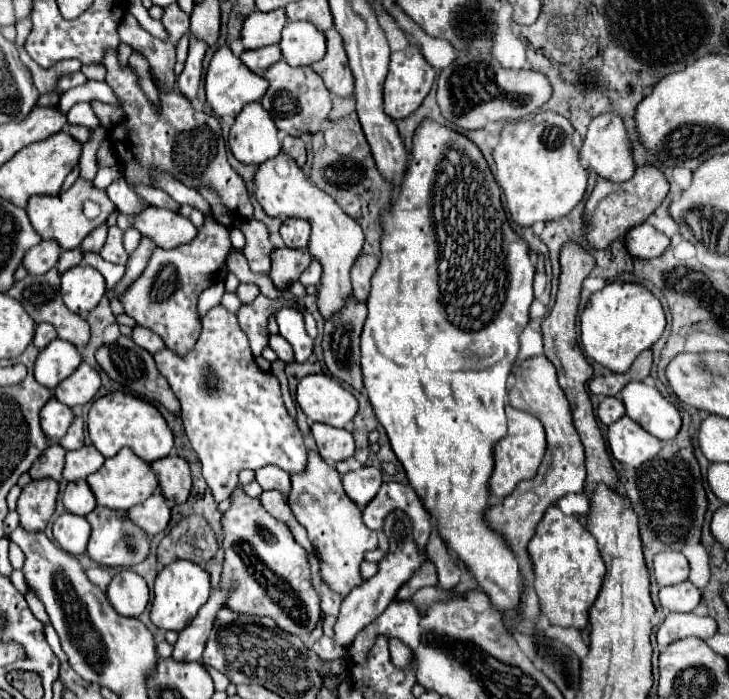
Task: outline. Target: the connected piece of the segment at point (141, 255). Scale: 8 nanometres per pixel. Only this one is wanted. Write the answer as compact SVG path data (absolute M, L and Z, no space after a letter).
M142 237L138 249L130 255L130 259L128 259L128 263L126 263L128 269L126 269L126 275L124 275L122 283L120 283L114 291L106 291L106 295L108 295L108 297L120 297L120 295L132 285L132 281L136 281L136 277L144 271L146 261L148 261L148 257L150 257L150 253L152 253L154 249L156 249L156 245L154 245L152 241L148 241L146 237Z

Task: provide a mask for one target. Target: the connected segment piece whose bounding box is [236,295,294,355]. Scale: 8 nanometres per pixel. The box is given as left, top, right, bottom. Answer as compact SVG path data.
M258 295L252 303L238 309L238 323L248 335L254 355L260 355L262 349L268 345L268 315L276 313L282 307L294 307L294 303L286 299L268 299L264 295Z

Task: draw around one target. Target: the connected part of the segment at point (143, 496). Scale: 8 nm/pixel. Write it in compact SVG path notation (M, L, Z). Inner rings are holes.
M128 447L120 449L116 457L106 459L104 465L96 473L92 473L86 481L98 505L104 505L108 509L124 509L124 511L128 511L132 505L144 503L158 489L158 477L152 471L152 467L146 461L140 461L140 457L136 457Z

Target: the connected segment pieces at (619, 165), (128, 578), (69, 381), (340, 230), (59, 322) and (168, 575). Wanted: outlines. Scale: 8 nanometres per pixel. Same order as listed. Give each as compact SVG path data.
M606 113L606 115L594 117L590 127L588 127L586 141L582 143L578 155L580 155L580 161L588 169L592 169L600 179L622 183L622 181L628 181L634 175L634 161L632 161L632 155L630 155L630 141L628 141L624 123L618 115Z
M128 569L114 575L106 595L116 613L124 617L140 617L150 601L150 591L146 581L138 573Z
M82 363L70 377L56 385L54 397L68 407L84 405L94 399L100 389L100 373L88 363Z
M284 153L258 167L256 197L270 217L280 217L280 219L298 217L298 219L306 219L312 225L308 251L322 265L322 277L318 285L318 311L326 321L328 317L338 313L352 297L350 269L352 263L356 263L356 257L360 257L362 253L362 245L364 245L362 227L358 225L356 219L348 217L330 195L326 195L316 185L312 185L308 177L300 171L296 161L292 161L292 157L286 157Z
M54 267L48 273L44 273L44 275L28 275L22 281L16 281L12 285L12 289L8 291L8 295L12 295L16 301L20 301L20 305L28 311L28 315L36 323L42 323L42 321L44 323L52 323L60 339L70 341L76 347L86 345L86 341L90 339L88 323L84 319L80 319L76 313L68 311L66 305L62 303L62 297L60 297L60 275L58 275L58 271Z
M176 561L164 567L154 583L154 601L150 609L150 619L158 629L182 631L196 617L198 609L208 601L210 595L210 575L206 569L192 561Z

